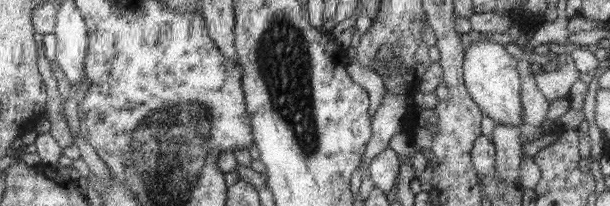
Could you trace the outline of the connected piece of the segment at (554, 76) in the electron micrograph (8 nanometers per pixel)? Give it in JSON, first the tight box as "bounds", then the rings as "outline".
{"bounds":[534,53,581,99],"outline":[[[568,53],[557,55],[558,68],[554,71],[538,70],[534,77],[538,87],[545,93],[546,99],[570,98],[570,89],[575,81],[580,79],[581,72],[576,69],[574,59]]]}

